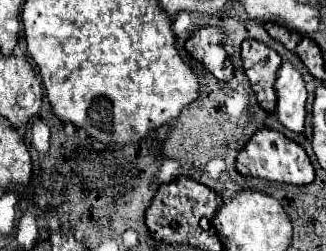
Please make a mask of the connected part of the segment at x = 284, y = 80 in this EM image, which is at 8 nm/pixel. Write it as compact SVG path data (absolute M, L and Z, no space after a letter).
M284 61L278 69L278 77L276 77L276 97L278 97L278 105L276 105L276 115L280 119L280 123L294 131L294 133L302 133L304 131L304 117L306 117L306 85L302 79L302 73L288 61Z

